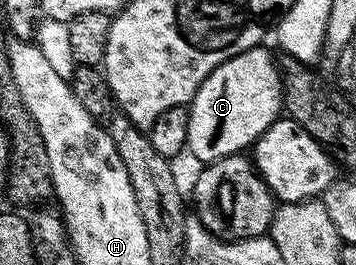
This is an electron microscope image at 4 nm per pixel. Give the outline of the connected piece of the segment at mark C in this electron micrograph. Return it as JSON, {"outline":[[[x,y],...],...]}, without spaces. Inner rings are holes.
{"outline":[[[254,46],[251,50],[240,52],[217,66],[200,84],[200,88],[194,94],[194,101],[188,106],[190,119],[186,145],[189,153],[194,153],[199,158],[199,163],[205,164],[253,147],[258,137],[283,113],[281,80],[275,55],[270,55],[262,46]]]}

